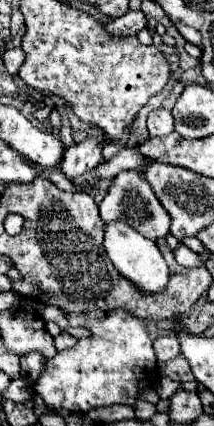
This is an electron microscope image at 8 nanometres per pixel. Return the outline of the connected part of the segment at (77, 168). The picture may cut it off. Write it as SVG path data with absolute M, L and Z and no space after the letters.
M84 140L74 144L64 152L64 162L60 164L62 172L66 174L68 180L76 182L80 176L88 174L92 168L96 168L102 162L100 154L100 142L98 140Z

